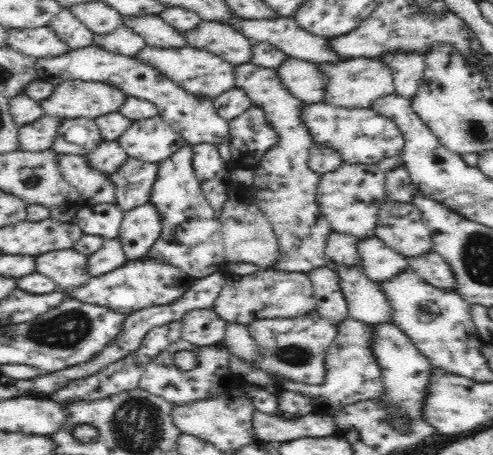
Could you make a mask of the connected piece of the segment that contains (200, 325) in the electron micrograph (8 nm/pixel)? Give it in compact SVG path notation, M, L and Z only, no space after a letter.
M212 308L187 311L181 319L181 338L197 346L212 346L225 339L225 322Z

